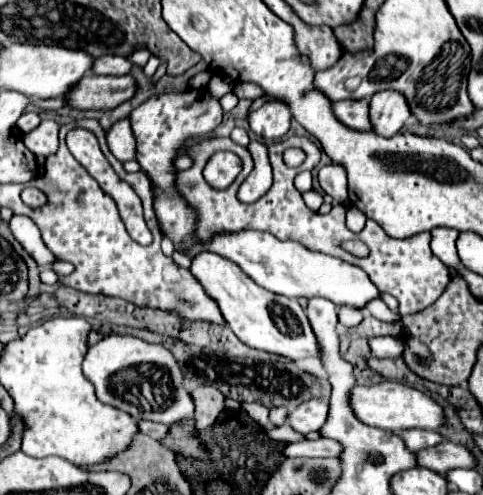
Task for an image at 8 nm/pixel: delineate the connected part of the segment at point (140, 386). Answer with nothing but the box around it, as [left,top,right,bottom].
[84,335,194,423]

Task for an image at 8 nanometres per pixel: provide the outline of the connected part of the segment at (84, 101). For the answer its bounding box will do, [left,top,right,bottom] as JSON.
[68,75,138,109]

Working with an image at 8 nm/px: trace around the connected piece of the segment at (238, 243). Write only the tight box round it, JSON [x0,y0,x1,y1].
[192,231,380,309]

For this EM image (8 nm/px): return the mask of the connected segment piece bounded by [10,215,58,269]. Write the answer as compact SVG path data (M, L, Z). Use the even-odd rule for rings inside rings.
M14 215L12 221L10 221L10 229L12 229L14 237L22 243L22 247L36 259L36 263L40 265L40 269L46 269L48 265L52 265L54 261L58 261L48 251L48 247L44 245L36 223L28 215Z

